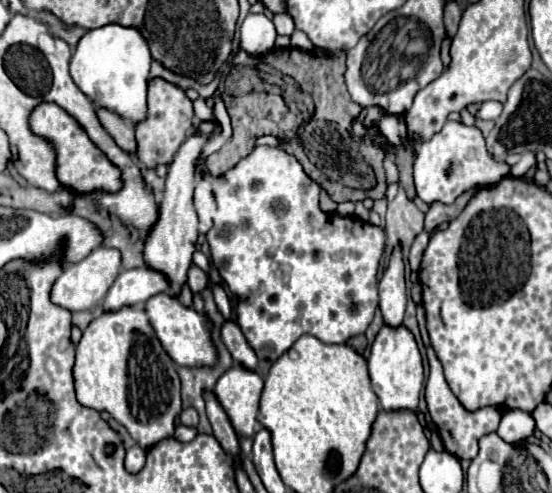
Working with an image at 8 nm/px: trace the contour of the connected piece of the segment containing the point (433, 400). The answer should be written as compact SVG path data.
M417 305L417 319L419 319L419 325L421 325L421 333L423 333L423 341L427 345L427 357L429 357L429 379L427 379L427 387L425 387L425 401L427 401L427 407L429 407L429 415L439 429L439 435L443 439L445 449L451 455L455 455L457 459L473 459L475 453L479 453L479 437L497 431L503 409L483 407L483 409L471 413L459 403L459 399L451 393L451 389L449 389L449 385L443 377L443 367L441 367L435 351L429 345L429 337L427 337L427 329L425 329L425 313L423 313L421 305Z

